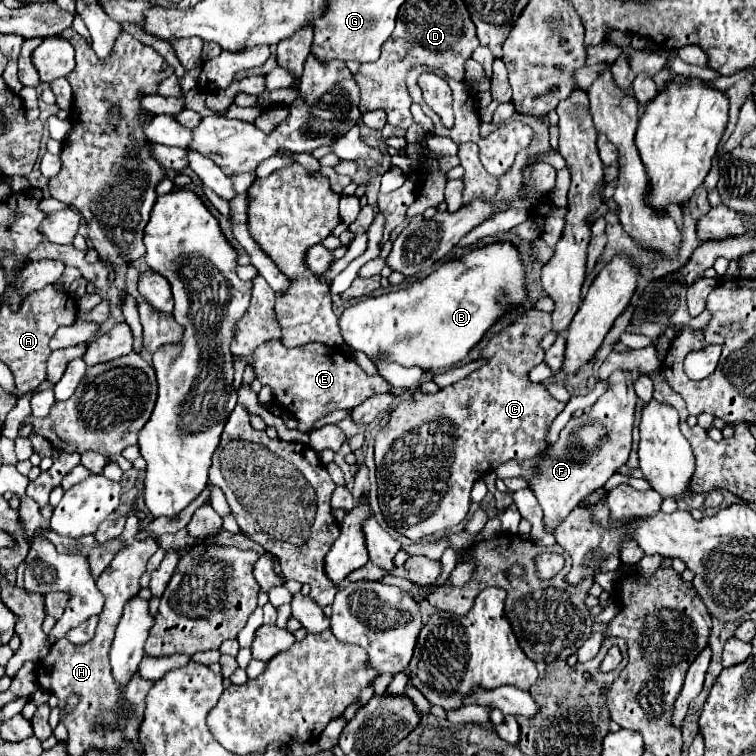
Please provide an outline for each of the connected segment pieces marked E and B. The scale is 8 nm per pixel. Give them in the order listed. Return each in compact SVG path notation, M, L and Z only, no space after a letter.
M271 339L261 343L253 355L241 359L253 367L255 379L261 385L271 387L275 403L299 421L299 431L309 433L313 423L325 417L325 413L353 409L375 393L391 391L391 385L381 377L367 375L353 359L345 356L323 343L307 343L287 349L279 339Z
M491 243L473 249L457 261L443 263L429 277L413 281L405 289L361 299L345 307L339 317L341 335L351 349L363 351L371 359L391 359L405 367L419 365L421 369L445 369L463 361L481 341L483 333L509 309L509 305L513 305L513 301L522 301L523 305L528 300L524 282L525 265L519 259L519 251L511 243Z

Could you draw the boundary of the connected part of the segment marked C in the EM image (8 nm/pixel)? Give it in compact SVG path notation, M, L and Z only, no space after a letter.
M523 311L511 325L501 333L493 335L481 357L487 359L483 367L473 371L469 377L439 389L437 393L423 393L419 387L391 411L387 425L375 437L375 465L379 485L379 507L389 527L397 533L419 541L439 531L447 531L459 525L469 511L471 487L485 473L495 471L505 461L519 457L531 459L545 447L545 433L553 419L563 411L565 403L551 397L543 385L529 381L529 371L543 361L543 349L539 341L551 331L551 317L543 311Z

